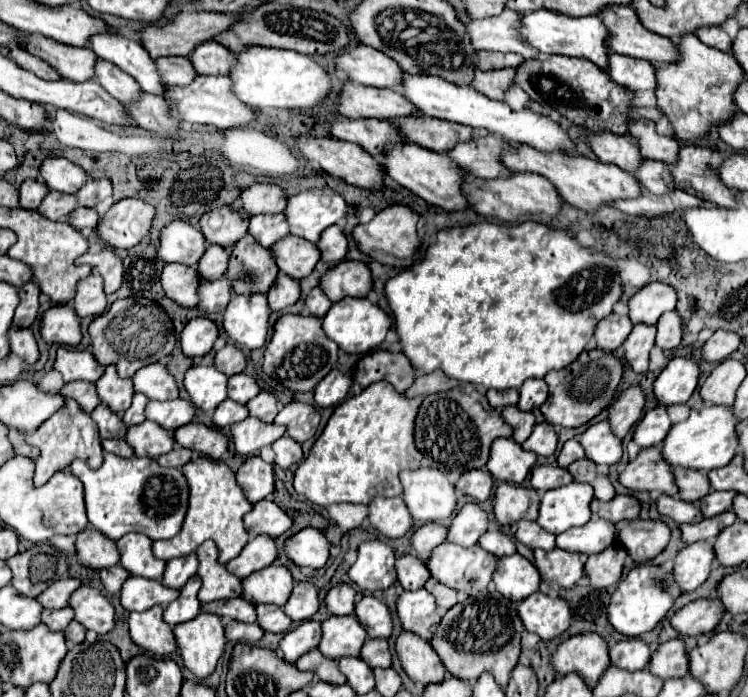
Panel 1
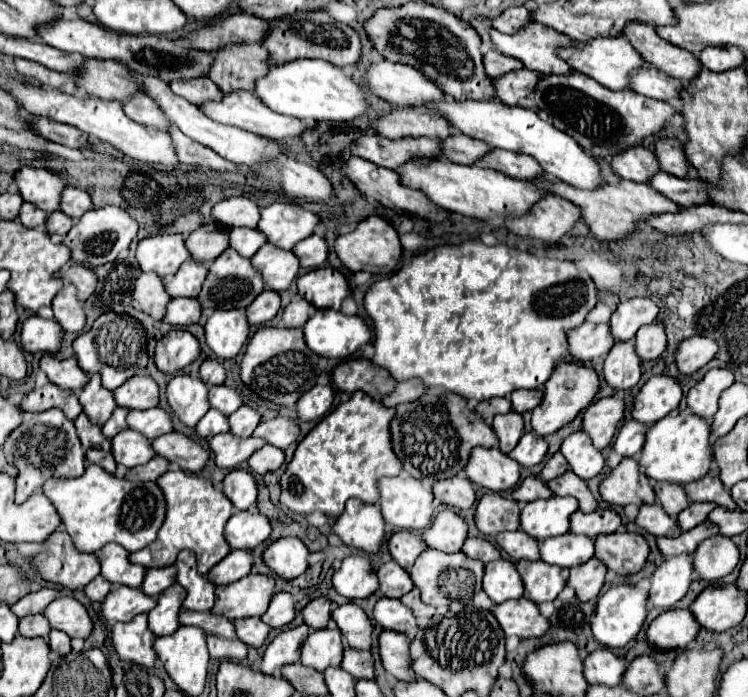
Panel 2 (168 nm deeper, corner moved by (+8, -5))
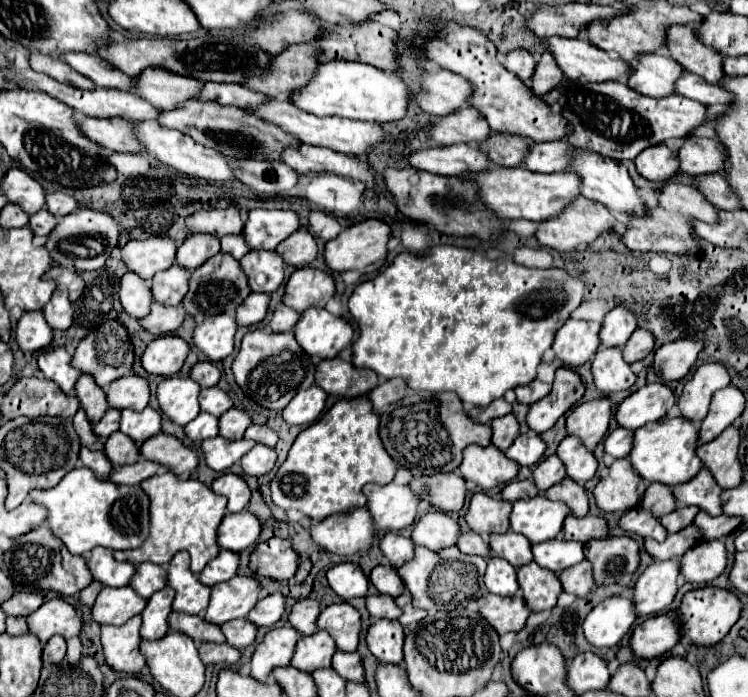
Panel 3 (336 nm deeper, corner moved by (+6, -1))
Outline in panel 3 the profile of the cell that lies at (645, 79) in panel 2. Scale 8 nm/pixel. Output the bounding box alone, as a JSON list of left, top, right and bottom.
[674,71,732,105]

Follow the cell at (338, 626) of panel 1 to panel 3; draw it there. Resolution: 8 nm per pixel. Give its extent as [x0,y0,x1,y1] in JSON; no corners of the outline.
[292,631,336,671]

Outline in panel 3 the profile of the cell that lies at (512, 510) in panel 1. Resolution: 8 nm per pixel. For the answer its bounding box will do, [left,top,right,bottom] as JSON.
[466,493,512,535]

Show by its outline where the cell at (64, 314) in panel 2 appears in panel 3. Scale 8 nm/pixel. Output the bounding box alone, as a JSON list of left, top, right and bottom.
[42,287,74,331]

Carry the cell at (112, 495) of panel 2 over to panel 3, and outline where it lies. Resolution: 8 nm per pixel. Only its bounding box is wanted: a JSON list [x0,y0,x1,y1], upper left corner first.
[28,467,150,555]

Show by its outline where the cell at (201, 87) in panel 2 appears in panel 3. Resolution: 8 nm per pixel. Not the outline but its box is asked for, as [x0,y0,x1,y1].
[196,83,266,107]

